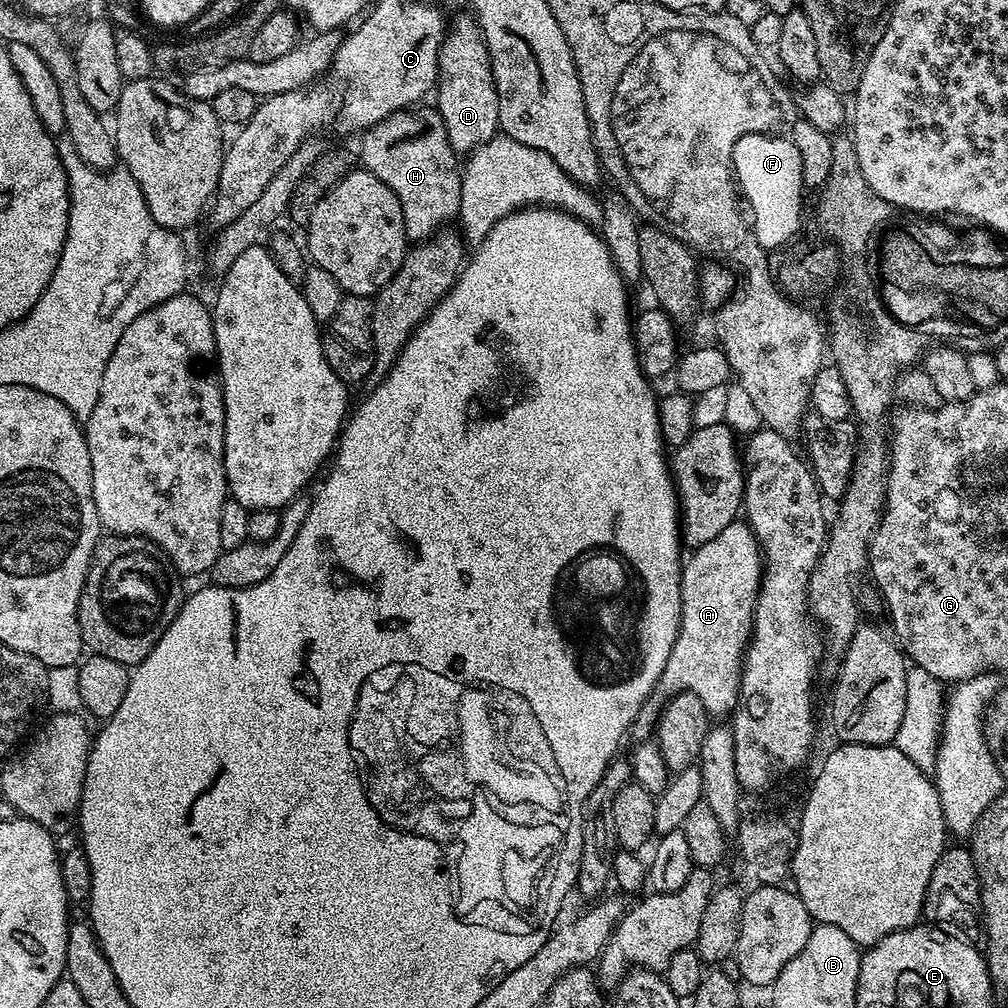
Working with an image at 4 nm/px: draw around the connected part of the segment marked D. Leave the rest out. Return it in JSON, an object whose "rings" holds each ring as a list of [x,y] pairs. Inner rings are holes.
{"rings":[[[471,14],[458,17],[453,24],[451,21],[445,31],[440,47],[440,79],[434,96],[434,107],[446,126],[450,146],[458,154],[471,154],[478,146],[490,142],[498,135],[500,119],[492,59],[488,56],[482,30]]]}

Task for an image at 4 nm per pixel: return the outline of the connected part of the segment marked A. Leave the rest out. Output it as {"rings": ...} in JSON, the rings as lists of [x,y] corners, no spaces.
{"rings":[[[733,522],[726,526],[726,530],[722,530],[722,534],[710,538],[710,542],[691,549],[689,556],[692,557],[689,560],[687,557],[680,569],[682,614],[678,638],[674,638],[674,646],[670,650],[670,658],[666,658],[666,670],[662,670],[660,681],[642,702],[634,718],[630,736],[636,742],[653,739],[660,711],[680,692],[698,694],[702,706],[706,706],[709,717],[712,718],[727,717],[735,709],[740,698],[740,669],[744,663],[744,650],[750,639],[752,614],[762,575],[760,546],[756,543],[756,536],[747,523]]]}

